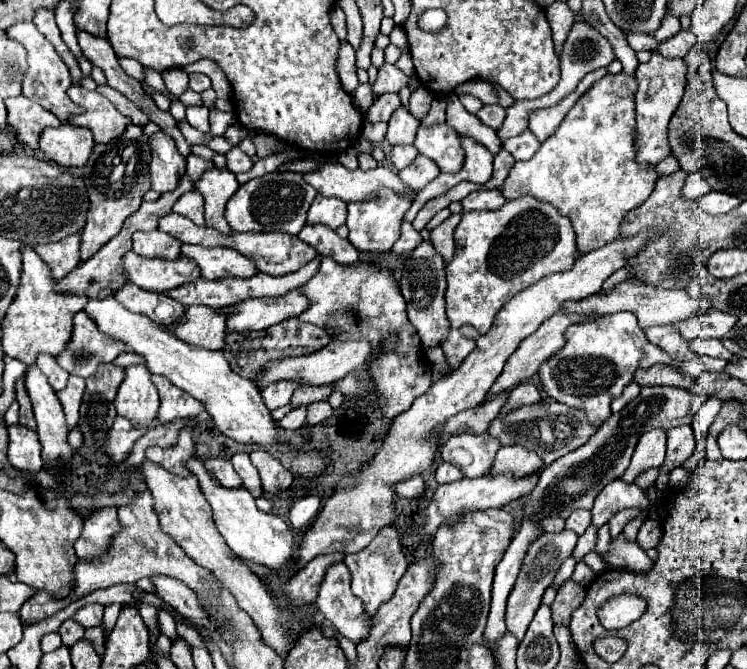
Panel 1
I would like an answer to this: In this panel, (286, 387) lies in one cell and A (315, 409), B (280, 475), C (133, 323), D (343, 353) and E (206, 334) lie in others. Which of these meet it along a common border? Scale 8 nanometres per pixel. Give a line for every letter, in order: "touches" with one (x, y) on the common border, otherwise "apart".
A: apart
B: apart
C: touches (263, 401)
D: touches (281, 379)
E: apart

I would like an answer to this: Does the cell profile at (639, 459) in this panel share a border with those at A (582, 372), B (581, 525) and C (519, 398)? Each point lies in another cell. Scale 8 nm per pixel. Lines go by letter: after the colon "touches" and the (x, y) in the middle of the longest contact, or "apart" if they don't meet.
A: apart
B: apart
C: apart

